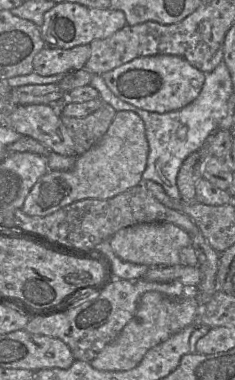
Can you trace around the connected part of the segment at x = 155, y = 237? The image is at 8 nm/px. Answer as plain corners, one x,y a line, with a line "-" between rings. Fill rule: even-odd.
142,223
125,227
110,239
113,252
123,261
148,267
174,266
180,263
180,250
192,246
190,235
172,223

